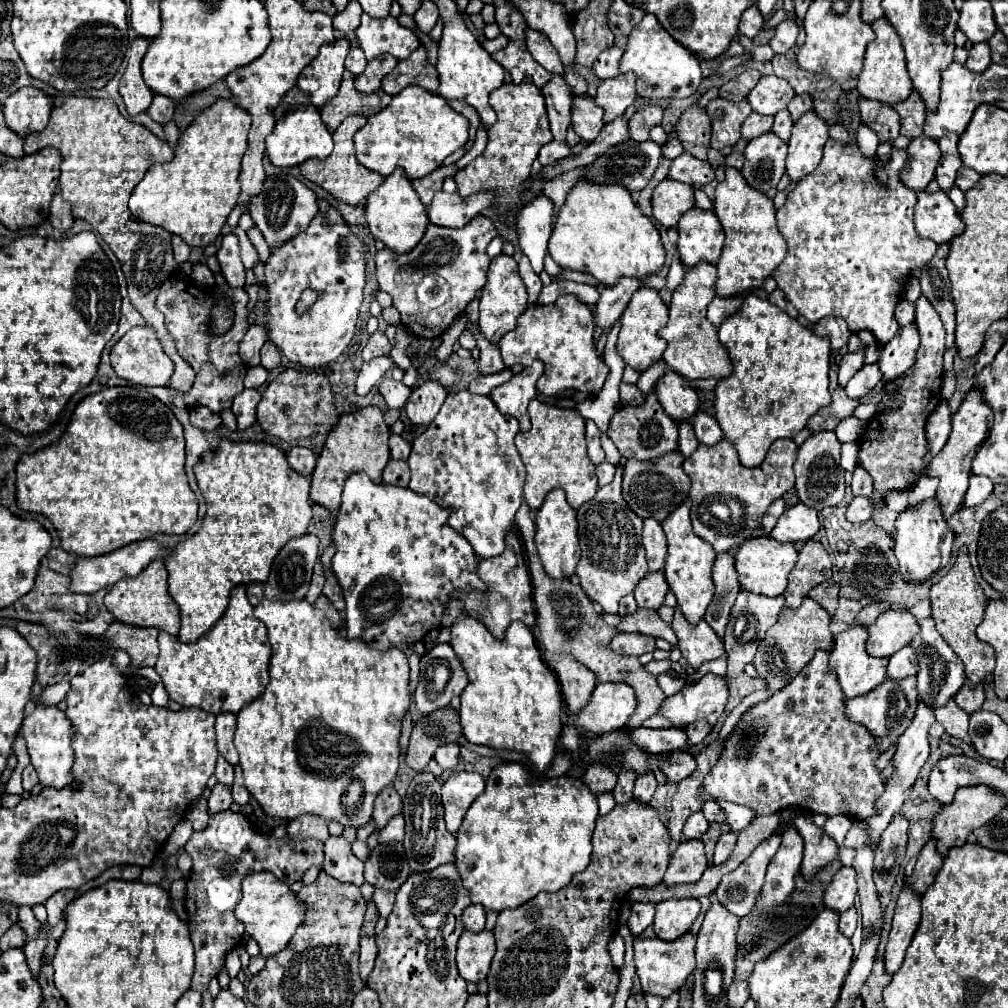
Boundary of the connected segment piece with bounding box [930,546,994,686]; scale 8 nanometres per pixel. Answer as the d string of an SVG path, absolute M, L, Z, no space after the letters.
M966 546L960 548L958 558L956 558L954 566L950 568L950 572L940 582L932 584L930 602L932 602L932 618L936 622L936 628L946 638L950 648L964 662L964 672L966 672L966 678L970 680L970 684L976 686L978 682L984 682L988 672L994 670L994 658L992 658L992 648L984 646L984 642L980 642L976 638L976 626L984 618L988 598L984 596L982 586L974 578Z

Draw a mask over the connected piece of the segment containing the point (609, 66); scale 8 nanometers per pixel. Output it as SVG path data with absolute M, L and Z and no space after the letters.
M612 46L612 48L604 50L604 52L596 58L596 62L594 62L594 66L592 66L594 74L596 74L598 78L602 78L602 80L614 78L614 76L618 74L618 66L620 66L622 54L624 54L624 50L618 48L618 46Z

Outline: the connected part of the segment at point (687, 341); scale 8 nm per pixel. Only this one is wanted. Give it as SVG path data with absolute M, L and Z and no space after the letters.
M700 262L686 270L682 284L674 290L670 302L670 318L668 324L660 330L660 338L668 342L664 350L664 360L670 370L676 374L696 380L696 378L724 378L732 374L732 362L728 358L728 350L718 342L718 328L712 326L706 318L706 308L714 300L716 284L716 268L710 262Z

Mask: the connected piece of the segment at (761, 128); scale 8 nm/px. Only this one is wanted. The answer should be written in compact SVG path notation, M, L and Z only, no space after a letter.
M752 112L752 114L744 120L740 134L742 134L744 140L752 140L752 138L756 138L756 136L762 136L762 134L770 132L770 130L772 130L772 116L762 116L762 114L758 114L758 112Z

